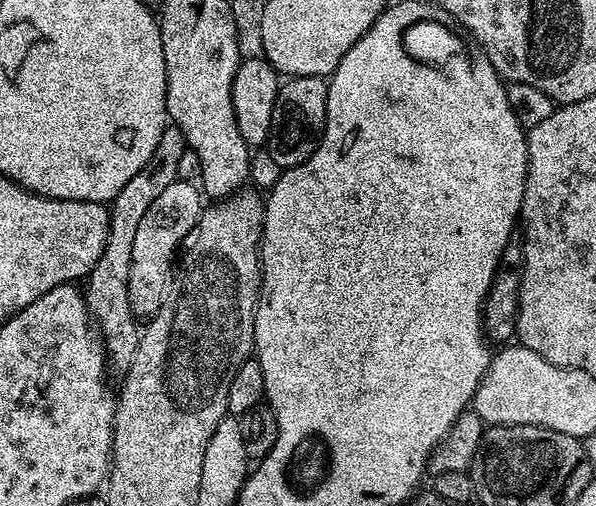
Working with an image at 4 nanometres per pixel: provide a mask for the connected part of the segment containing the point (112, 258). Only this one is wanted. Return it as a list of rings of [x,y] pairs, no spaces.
[[[167,125],[167,128],[162,131],[153,157],[121,187],[110,202],[109,232],[105,248],[96,266],[86,278],[86,283],[88,283],[87,288],[84,288],[86,306],[95,325],[99,329],[104,328],[102,340],[109,363],[119,372],[125,372],[130,368],[141,340],[140,326],[138,328],[137,319],[131,310],[127,288],[132,245],[140,226],[140,220],[147,213],[148,206],[160,196],[161,191],[166,190],[177,179],[180,158],[187,150],[186,136],[183,132],[174,125]]]

